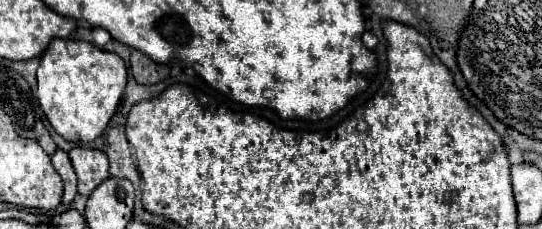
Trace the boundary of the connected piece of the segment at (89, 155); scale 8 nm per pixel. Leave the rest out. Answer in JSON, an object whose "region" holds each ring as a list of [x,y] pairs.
{"region":[[[77,146],[69,152],[69,158],[79,178],[79,194],[83,196],[89,196],[109,176],[107,156],[97,148]]]}

